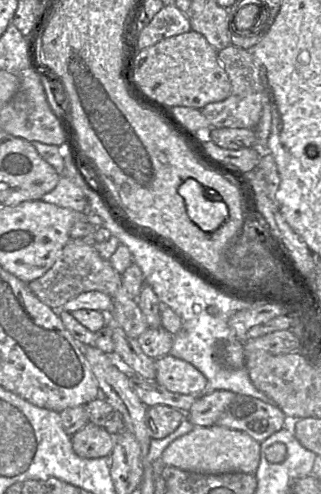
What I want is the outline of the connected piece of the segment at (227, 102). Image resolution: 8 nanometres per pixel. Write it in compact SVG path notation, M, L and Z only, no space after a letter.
M229 45L218 51L218 59L227 72L231 82L231 93L220 102L207 104L201 109L209 120L211 128L253 128L259 123L263 108L263 85L255 64L252 50Z

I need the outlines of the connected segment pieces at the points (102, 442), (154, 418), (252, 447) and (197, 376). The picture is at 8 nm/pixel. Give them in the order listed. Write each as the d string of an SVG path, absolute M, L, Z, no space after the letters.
M88 423L71 436L74 452L81 458L95 459L111 455L116 436L104 428Z
M166 405L148 407L146 426L152 439L163 439L174 432L186 418L186 413Z
M213 425L195 426L194 429L175 439L163 452L165 466L201 474L246 473L255 474L260 462L259 442L244 432Z
M172 355L155 360L155 381L173 393L202 395L208 390L207 378L192 364Z

